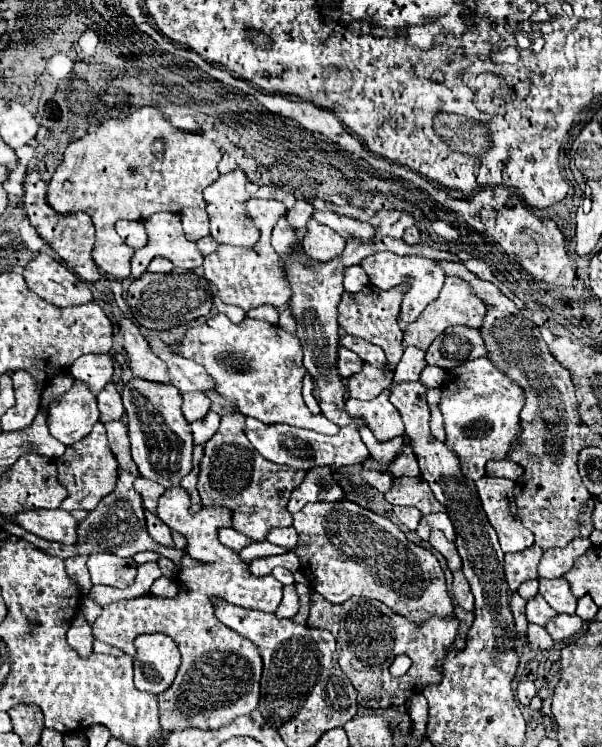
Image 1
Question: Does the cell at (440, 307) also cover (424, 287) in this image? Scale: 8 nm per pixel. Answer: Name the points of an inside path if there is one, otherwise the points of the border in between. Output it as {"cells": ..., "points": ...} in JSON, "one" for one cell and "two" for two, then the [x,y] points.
{"cells":"two","points":[[404,331],[435,298],[439,297],[439,292],[443,289],[446,277]]}

